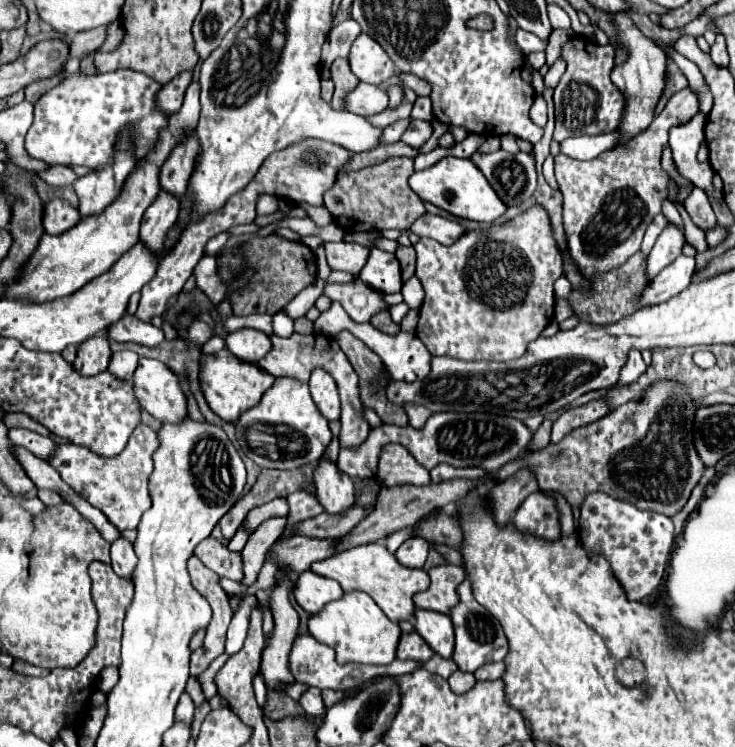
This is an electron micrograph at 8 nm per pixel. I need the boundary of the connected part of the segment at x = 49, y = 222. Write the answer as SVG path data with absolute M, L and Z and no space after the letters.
M54 198L44 206L44 230L52 236L68 232L80 222L80 214L66 200Z

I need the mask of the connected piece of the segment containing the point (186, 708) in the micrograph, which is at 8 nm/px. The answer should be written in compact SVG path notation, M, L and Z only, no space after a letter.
M184 692L182 698L180 698L180 702L178 702L178 706L176 706L176 720L190 724L192 722L192 716L194 716L194 708L196 706L192 704L190 696Z

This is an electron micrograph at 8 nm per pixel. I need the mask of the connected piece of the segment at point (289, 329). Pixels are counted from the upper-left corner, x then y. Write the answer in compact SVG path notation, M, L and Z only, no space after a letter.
M278 310L274 316L272 316L272 326L274 326L274 332L278 332L280 336L290 336L294 332L294 320L284 312L284 310Z

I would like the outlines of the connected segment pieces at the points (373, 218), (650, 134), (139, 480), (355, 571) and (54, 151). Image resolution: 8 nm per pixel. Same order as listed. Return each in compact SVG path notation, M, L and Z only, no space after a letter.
M388 158L376 166L368 166L358 172L338 174L332 190L324 194L324 206L348 232L410 228L412 222L420 214L424 214L424 204L420 196L416 196L414 190L408 186L408 178L412 176L412 172L412 158Z
M684 88L676 92L668 100L662 114L655 117L652 124L646 130L642 130L634 140L628 140L624 146L610 148L590 162L580 162L564 154L556 156L556 180L558 180L558 188L564 194L564 232L568 240L568 250L584 276L592 278L602 272L616 270L632 254L640 250L644 232L652 222L652 218L660 212L662 198L666 198L668 194L666 192L668 178L666 172L660 168L660 156L664 146L668 144L668 130L678 124L684 126L684 122L690 122L690 118L700 110L698 100L700 98L692 88Z
M140 424L128 440L126 450L122 450L116 458L98 458L98 454L92 454L92 450L88 450L88 446L76 446L72 442L66 442L56 444L56 450L52 458L48 458L48 462L56 472L60 472L60 478L76 494L102 510L106 518L122 532L128 528L136 528L142 514L150 508L148 476L152 472L152 452L156 450L156 446L156 432Z
M382 542L362 544L352 550L334 554L332 558L326 558L324 562L314 562L310 566L310 570L320 576L328 576L328 578L336 580L344 588L344 592L362 590L362 592L370 594L374 598L374 602L384 610L384 614L392 622L412 620L414 612L416 612L416 604L412 598L416 592L426 590L430 584L430 578L422 568L414 570L414 568L406 568L406 566L398 564L394 554L390 554Z
M78 64L66 72L58 86L36 102L34 124L26 134L26 150L32 158L48 164L86 168L112 166L120 132L130 126L132 154L136 160L142 160L156 148L170 120L170 114L158 106L158 92L160 84L136 70L122 68L106 74L82 74Z

